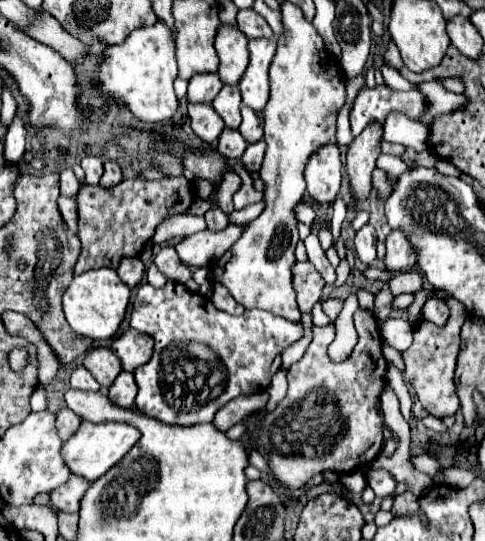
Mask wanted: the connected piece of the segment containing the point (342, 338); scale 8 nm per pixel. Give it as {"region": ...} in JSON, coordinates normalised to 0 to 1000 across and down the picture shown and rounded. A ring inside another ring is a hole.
{"region":[[[724,543],[711,553],[707,575],[699,579],[691,604],[695,604],[695,623],[678,638],[678,660],[687,667],[703,667],[720,660],[736,638],[736,612],[728,604],[728,579],[740,571],[740,556],[734,543]]]}

